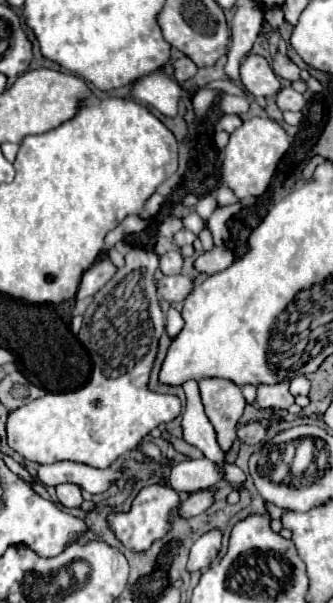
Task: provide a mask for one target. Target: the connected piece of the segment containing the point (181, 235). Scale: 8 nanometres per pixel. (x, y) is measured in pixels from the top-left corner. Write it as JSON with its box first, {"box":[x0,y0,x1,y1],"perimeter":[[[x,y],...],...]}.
{"box":[173,229,197,247],"perimeter":[[[181,229],[181,231],[177,231],[177,233],[173,235],[173,243],[175,243],[177,247],[191,245],[195,239],[197,239],[197,237],[195,237],[195,235],[193,235],[189,229]]]}

